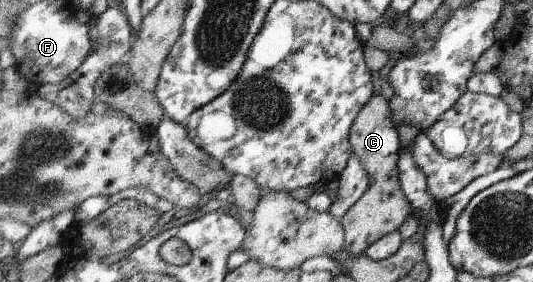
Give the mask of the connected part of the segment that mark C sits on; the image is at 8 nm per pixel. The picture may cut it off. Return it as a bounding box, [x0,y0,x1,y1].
[341,95,413,257]

